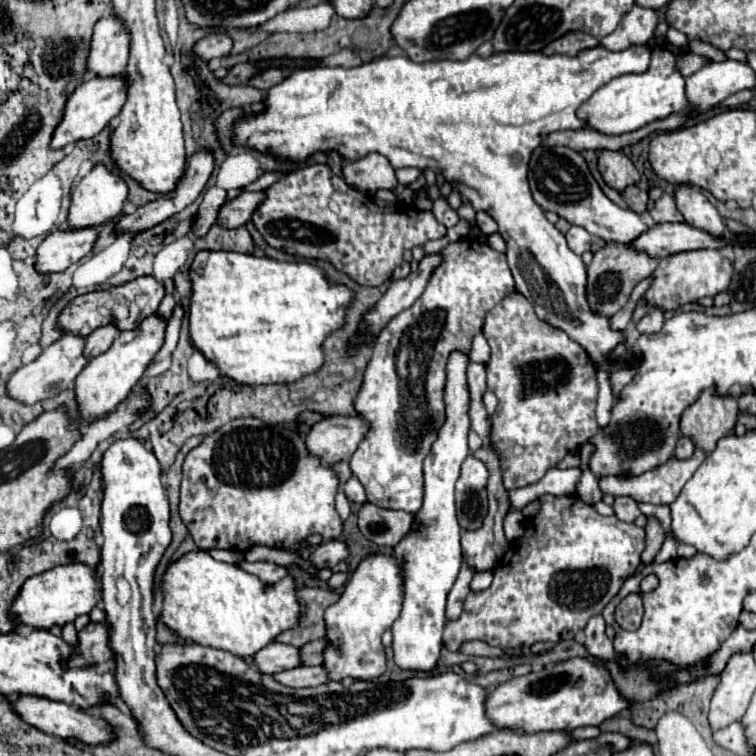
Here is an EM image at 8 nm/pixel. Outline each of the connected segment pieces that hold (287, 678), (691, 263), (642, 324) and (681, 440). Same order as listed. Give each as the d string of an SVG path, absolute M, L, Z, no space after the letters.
M298 667L276 673L274 679L286 687L316 687L328 683L328 671L322 667Z
M700 249L700 251L686 251L676 253L674 257L666 257L658 261L658 269L652 273L654 281L652 287L646 291L646 303L656 305L660 309L676 309L686 303L694 303L700 297L714 297L720 291L726 291L730 279L734 275L732 263L720 255L716 249Z
M654 309L636 323L636 329L640 333L656 333L658 329L662 329L662 325L664 325L664 315L660 309Z
M680 435L680 437L678 437L678 443L676 443L676 457L678 457L678 459L688 459L688 457L692 455L692 451L694 451L692 439Z

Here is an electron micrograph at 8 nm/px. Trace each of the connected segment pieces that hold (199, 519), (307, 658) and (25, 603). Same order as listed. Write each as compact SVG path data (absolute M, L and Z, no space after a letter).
M238 417L238 419L232 419L230 423L222 425L218 431L206 435L204 441L186 455L186 459L184 459L184 479L182 479L182 491L180 491L180 517L182 517L188 533L192 535L196 547L204 549L204 551L230 549L230 551L246 553L254 545L278 547L278 549L286 549L286 551L302 551L302 549L306 549L306 543L304 543L306 537L312 535L312 533L322 535L324 541L332 541L332 539L340 537L342 527L332 527L332 507L334 507L334 497L336 497L338 489L340 489L338 473L330 467L324 467L322 459L308 451L304 437L296 429L284 427L284 425L264 423L262 419L256 419L256 417Z
M312 641L310 645L302 647L302 663L304 665L322 665L324 663L324 649L328 647L328 641Z
M70 563L58 565L42 575L30 577L22 593L18 593L18 601L14 601L14 615L18 623L32 625L36 629L50 629L52 625L72 623L78 615L90 613L96 607L96 593L100 591L100 581L96 569L86 563Z

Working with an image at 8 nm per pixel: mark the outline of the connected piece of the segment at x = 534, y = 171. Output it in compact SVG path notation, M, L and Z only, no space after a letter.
M540 145L538 149L534 149L532 159L530 159L528 181L530 181L534 199L542 209L558 213L568 223L580 225L588 233L592 233L604 241L632 243L638 235L648 231L648 225L644 223L640 213L636 213L632 209L618 207L602 193L602 189L590 175L590 169L586 165L584 157L578 151L572 151L570 147Z

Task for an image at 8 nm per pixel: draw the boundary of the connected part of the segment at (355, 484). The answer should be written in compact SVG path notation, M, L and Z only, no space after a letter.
M352 477L352 479L346 481L346 485L344 485L344 493L346 493L348 501L352 501L352 503L358 503L358 505L366 503L364 487L362 487L362 483L360 483L356 477Z

